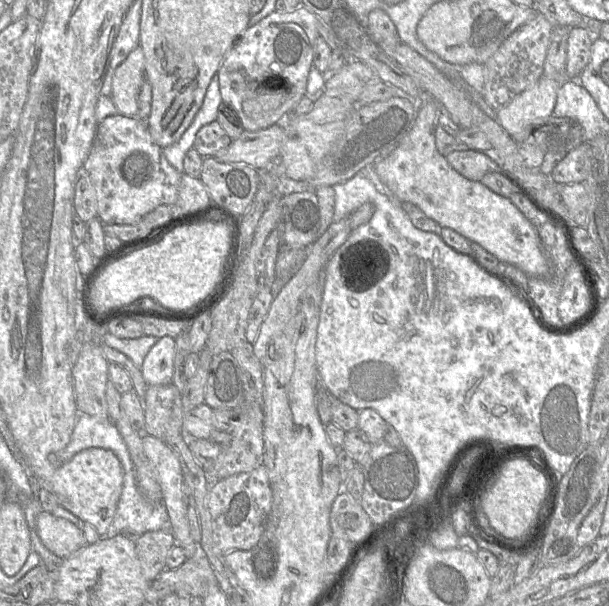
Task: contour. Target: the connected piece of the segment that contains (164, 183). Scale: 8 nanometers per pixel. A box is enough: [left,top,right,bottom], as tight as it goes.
[83,114,180,224]

